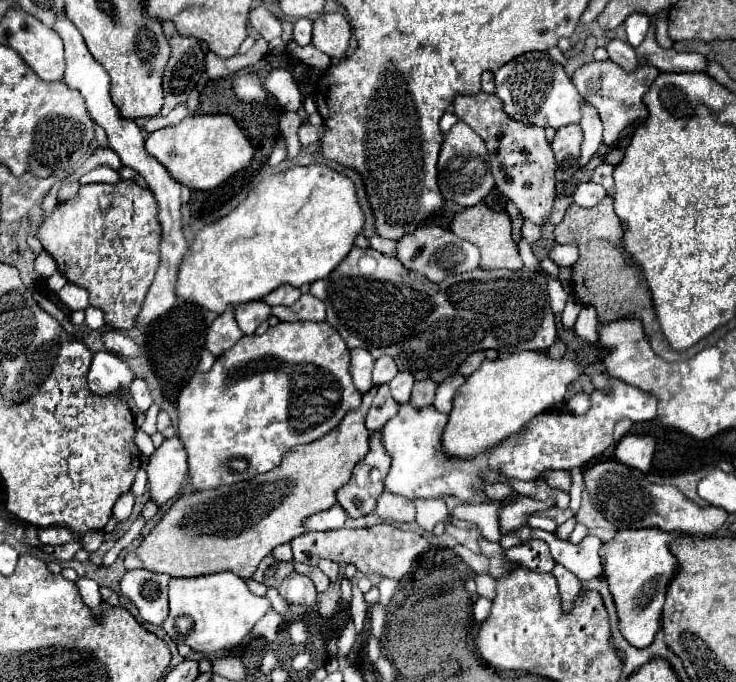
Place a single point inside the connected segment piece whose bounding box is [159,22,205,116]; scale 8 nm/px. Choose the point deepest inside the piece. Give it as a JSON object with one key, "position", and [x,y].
{"position":[187,62]}

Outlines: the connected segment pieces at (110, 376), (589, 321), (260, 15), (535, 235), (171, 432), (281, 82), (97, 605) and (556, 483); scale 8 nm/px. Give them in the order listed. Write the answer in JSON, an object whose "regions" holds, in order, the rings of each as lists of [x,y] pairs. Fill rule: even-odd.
{"regions":[[[[97,352],[93,356],[87,386],[93,394],[107,396],[121,390],[129,390],[131,382],[135,380],[135,374],[129,370],[125,362],[113,352]]],[[[583,306],[581,308],[581,314],[575,322],[575,334],[587,342],[587,344],[595,344],[599,340],[599,334],[597,334],[597,318],[595,318],[595,312],[589,308],[589,306]]],[[[257,6],[249,12],[249,24],[269,42],[277,36],[281,36],[281,22],[279,18],[267,8],[267,6]]],[[[525,220],[521,232],[527,236],[527,240],[531,242],[531,246],[535,246],[539,242],[539,238],[541,238],[541,228],[535,222],[531,222],[531,220]]],[[[161,410],[159,416],[157,416],[157,428],[159,428],[159,432],[165,434],[165,436],[175,436],[175,426],[171,424],[167,412],[163,412],[163,410]]],[[[273,70],[271,76],[263,78],[263,86],[269,94],[273,94],[277,98],[277,102],[285,110],[297,112],[301,108],[303,96],[301,96],[301,92],[299,92],[289,70]]],[[[79,578],[77,580],[77,586],[79,586],[79,594],[81,594],[83,602],[91,608],[95,620],[101,622],[101,604],[103,604],[103,600],[101,600],[97,582],[91,580],[91,578]]],[[[547,470],[539,476],[539,480],[545,480],[551,488],[559,488],[565,492],[571,490],[571,472],[567,470]]]]}

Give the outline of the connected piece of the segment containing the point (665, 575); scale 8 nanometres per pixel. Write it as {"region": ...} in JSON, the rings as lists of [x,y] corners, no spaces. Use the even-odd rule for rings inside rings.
{"region":[[[655,528],[619,530],[615,538],[601,548],[603,578],[615,602],[619,630],[635,648],[647,648],[661,628],[659,618],[665,604],[665,592],[677,570],[677,558],[671,554],[669,544],[679,536],[681,534],[667,534]]]}

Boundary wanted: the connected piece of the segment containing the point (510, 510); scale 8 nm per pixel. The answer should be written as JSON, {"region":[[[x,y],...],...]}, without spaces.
{"region":[[[521,494],[513,502],[509,502],[505,498],[505,500],[501,500],[501,510],[499,510],[499,530],[501,530],[501,534],[511,534],[511,532],[519,530],[521,526],[527,526],[527,520],[535,512],[543,512],[553,506],[555,506],[553,500],[541,502],[541,500],[521,496]]]}

